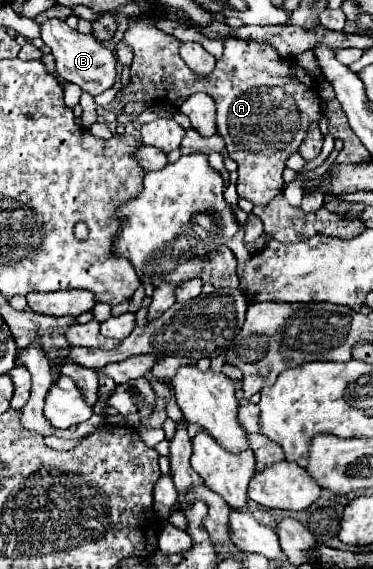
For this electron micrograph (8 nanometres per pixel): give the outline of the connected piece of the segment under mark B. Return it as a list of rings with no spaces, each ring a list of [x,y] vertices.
[[[51,18],[41,24],[41,40],[51,48],[57,72],[63,80],[77,84],[85,92],[93,92],[93,96],[109,90],[115,84],[115,52],[95,40],[95,36],[69,28],[61,18]]]

